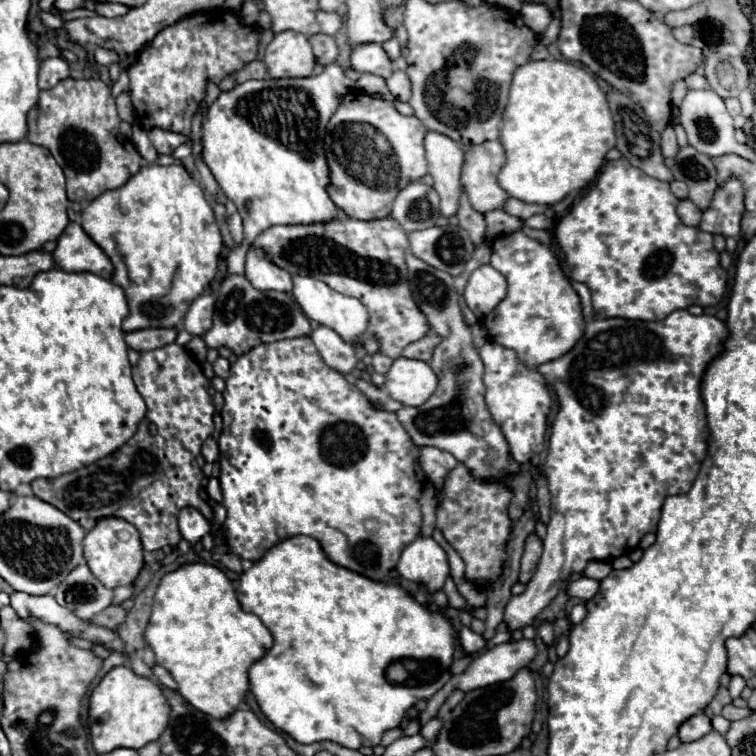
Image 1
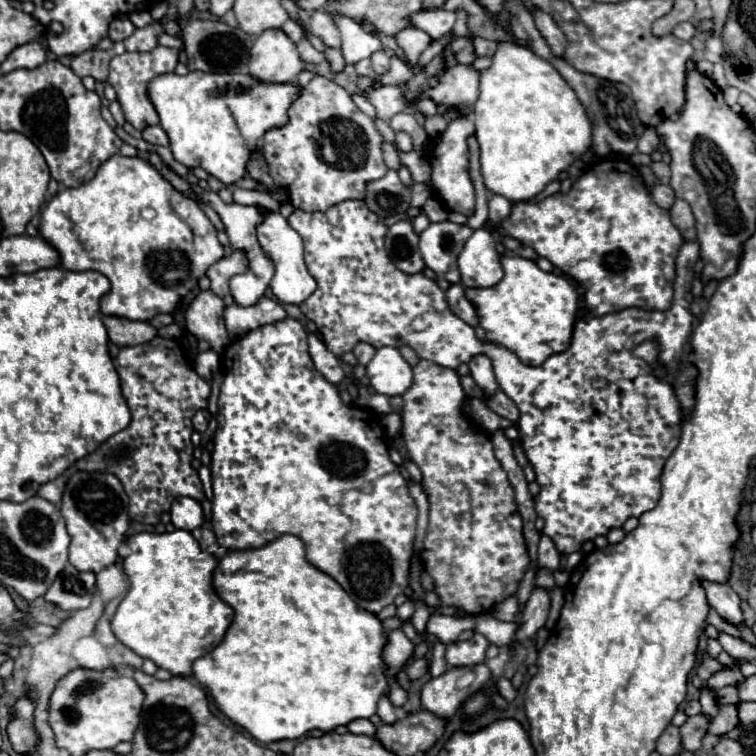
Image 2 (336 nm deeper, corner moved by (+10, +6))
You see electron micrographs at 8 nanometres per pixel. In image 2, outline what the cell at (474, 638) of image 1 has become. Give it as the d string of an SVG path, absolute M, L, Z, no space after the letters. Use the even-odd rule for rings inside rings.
M422 657L422 659L416 659L416 661L408 667L408 677L414 681L414 679L422 677L426 671L428 671L428 661Z

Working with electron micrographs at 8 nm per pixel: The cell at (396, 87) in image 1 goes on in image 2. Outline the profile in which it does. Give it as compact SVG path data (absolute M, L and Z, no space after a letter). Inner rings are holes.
M384 51L372 53L372 67L378 75L384 75L390 69L390 57Z

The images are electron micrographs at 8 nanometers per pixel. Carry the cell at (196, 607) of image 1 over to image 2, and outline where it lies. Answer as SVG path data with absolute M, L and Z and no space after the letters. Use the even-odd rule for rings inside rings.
M174 531L174 533L138 533L128 539L130 555L124 559L124 571L130 579L130 589L118 611L112 619L114 635L138 655L152 659L158 667L170 671L178 677L192 675L194 659L206 655L222 643L222 635L226 635L226 627L230 627L234 619L234 609L228 603L218 599L212 587L212 573L218 561L214 561L208 553L200 549L190 531Z

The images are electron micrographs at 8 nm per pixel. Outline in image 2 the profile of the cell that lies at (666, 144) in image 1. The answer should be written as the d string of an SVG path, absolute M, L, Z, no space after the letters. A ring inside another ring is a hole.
M648 127L642 137L638 139L638 153L644 153L644 155L652 155L656 149L660 147L660 135L654 127Z

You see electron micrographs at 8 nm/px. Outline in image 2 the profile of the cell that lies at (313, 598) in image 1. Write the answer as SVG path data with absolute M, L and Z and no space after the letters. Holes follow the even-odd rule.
M280 535L278 539L266 543L264 547L258 547L258 549L228 551L220 559L218 567L214 569L214 589L216 589L218 597L234 609L234 621L232 621L230 629L226 631L224 641L218 647L214 647L208 655L196 659L192 671L194 671L194 677L208 687L218 709L232 723L244 727L254 739L258 739L262 743L272 743L272 741L282 741L282 739L300 739L302 735L306 735L312 729L320 729L320 731L328 733L328 731L334 731L334 727L348 725L354 719L370 719L376 713L376 703L380 701L380 697L390 695L386 663L382 659L382 651L388 643L388 633L384 631L382 621L374 613L362 611L362 607L358 607L358 603L354 603L350 599L350 595L346 595L346 591L330 575L326 575L320 569L316 569L314 565L310 565L304 557L304 543L296 535Z

